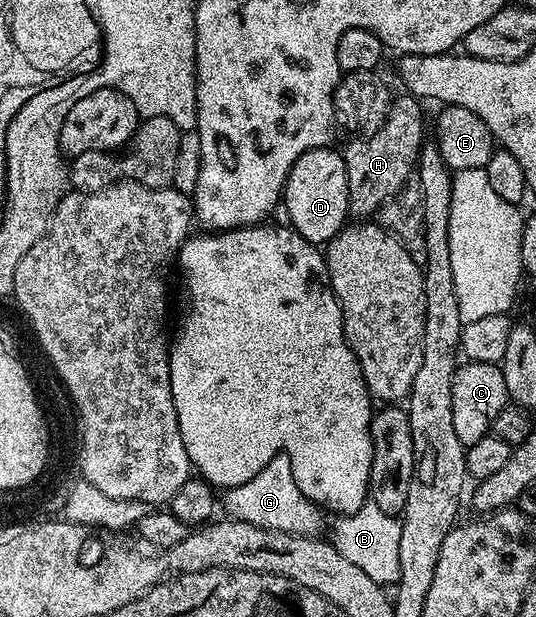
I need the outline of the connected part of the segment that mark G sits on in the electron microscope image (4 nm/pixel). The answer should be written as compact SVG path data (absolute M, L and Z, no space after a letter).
M282 453L275 455L257 477L241 485L224 490L221 495L221 507L228 516L240 519L249 525L257 525L274 531L284 531L290 535L318 536L323 527L323 515L319 504L315 503L301 489L293 477L291 458Z

